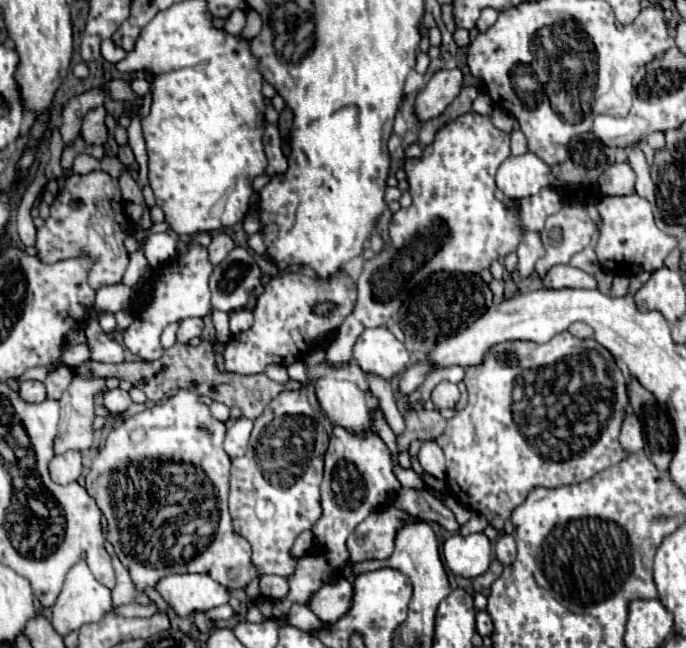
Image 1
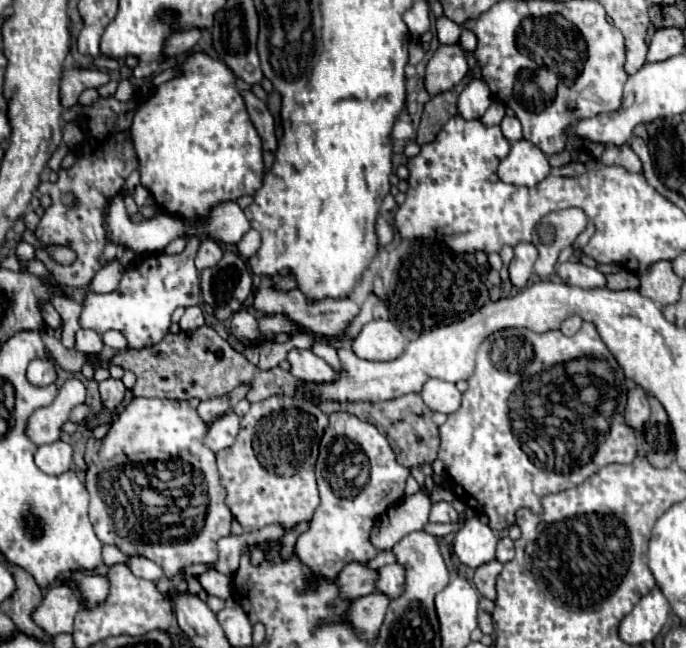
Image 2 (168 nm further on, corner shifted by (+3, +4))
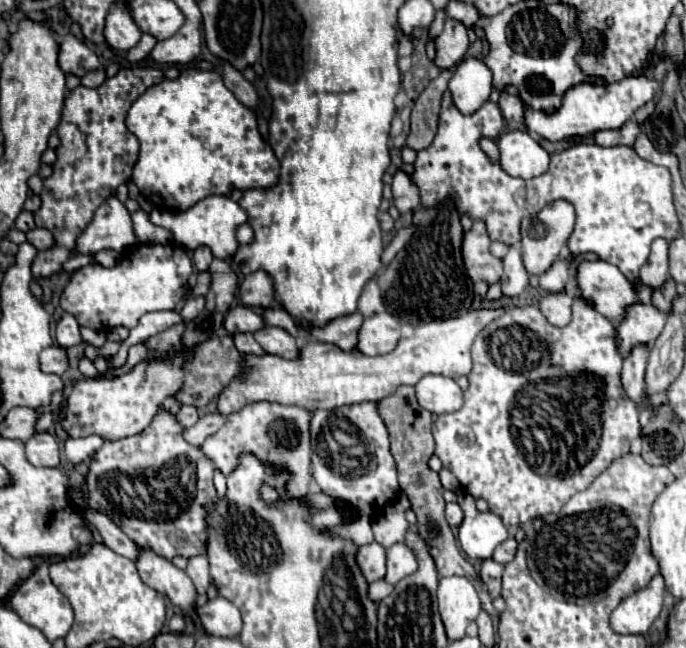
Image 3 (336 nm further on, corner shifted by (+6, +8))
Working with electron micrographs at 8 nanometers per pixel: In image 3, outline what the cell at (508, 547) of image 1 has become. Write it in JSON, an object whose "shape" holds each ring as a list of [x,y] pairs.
{"shape":[[[509,537],[509,539],[505,539],[505,543],[501,543],[501,545],[495,549],[495,553],[493,553],[493,559],[495,559],[497,563],[505,565],[505,563],[513,561],[513,557],[515,557],[515,551],[517,551],[517,541],[515,541],[513,537]]]}

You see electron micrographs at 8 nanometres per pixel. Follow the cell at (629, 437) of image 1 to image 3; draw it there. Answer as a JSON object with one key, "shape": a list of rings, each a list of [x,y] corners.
{"shape":[[[639,345],[631,351],[631,355],[623,361],[623,371],[621,371],[621,383],[629,399],[637,403],[639,407],[645,403],[645,367],[649,359],[649,347]]]}

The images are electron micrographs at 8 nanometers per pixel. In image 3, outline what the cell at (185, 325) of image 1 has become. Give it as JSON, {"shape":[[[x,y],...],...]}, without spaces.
{"shape":[[[203,297],[189,299],[189,301],[183,305],[183,309],[181,309],[181,317],[183,317],[183,321],[193,321],[193,319],[201,313],[203,305],[205,305],[205,299],[203,299]]]}

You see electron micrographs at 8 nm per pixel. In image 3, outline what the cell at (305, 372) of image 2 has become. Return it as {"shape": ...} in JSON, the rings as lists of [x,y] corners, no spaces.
{"shape":[[[265,327],[255,333],[255,339],[269,355],[279,355],[283,359],[297,359],[297,351],[299,351],[297,341],[285,329]]]}

